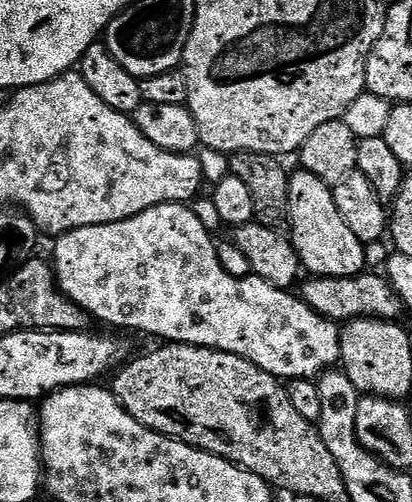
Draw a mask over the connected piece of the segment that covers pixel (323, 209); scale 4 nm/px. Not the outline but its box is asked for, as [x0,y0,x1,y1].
[287,169,366,278]

